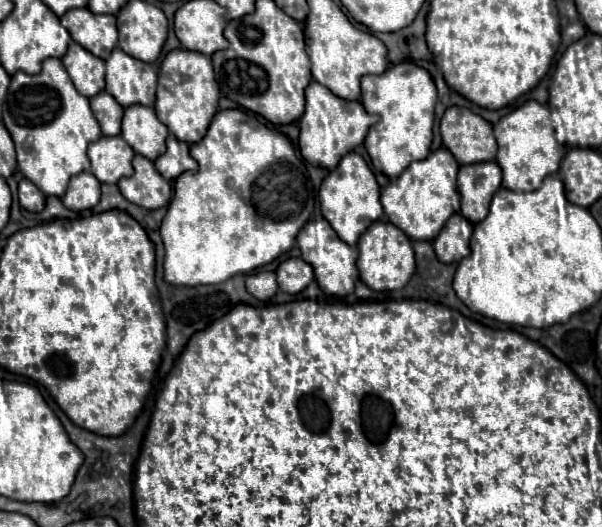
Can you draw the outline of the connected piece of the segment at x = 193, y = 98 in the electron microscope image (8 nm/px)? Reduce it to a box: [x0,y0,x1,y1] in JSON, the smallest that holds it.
[156,49,218,143]

